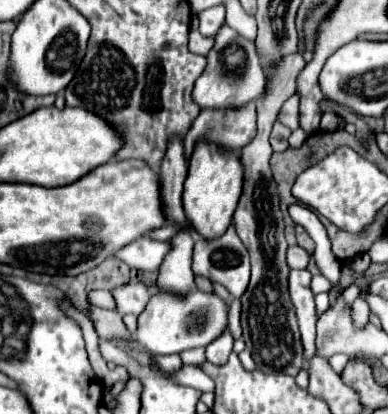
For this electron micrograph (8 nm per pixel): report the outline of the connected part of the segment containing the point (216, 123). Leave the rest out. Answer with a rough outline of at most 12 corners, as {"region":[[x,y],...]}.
{"region":[[254,102],[228,114],[204,110],[184,136],[190,160],[200,138],[240,150],[256,136]]}

